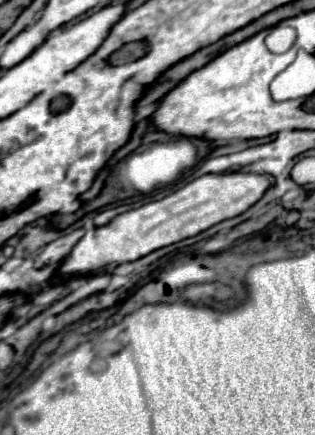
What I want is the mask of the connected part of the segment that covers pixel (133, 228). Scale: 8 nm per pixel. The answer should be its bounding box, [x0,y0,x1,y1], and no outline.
[50,172,276,284]

